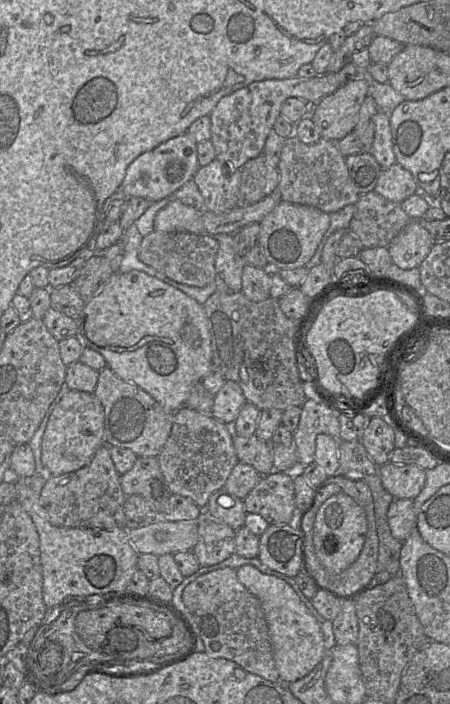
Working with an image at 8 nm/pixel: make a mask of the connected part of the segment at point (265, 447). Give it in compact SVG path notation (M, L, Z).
M233 433L233 445L239 462L251 465L261 476L274 471L271 442L264 442L255 435L243 437Z

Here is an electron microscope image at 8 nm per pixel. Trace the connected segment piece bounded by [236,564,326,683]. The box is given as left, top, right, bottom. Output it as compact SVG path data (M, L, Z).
M250 564L237 568L236 575L245 588L259 600L280 680L291 683L308 675L326 652L320 623L285 580L264 574Z

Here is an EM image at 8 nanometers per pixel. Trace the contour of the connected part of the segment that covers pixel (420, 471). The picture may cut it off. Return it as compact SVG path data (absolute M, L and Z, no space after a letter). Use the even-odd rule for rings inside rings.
M387 462L378 467L383 487L394 499L414 499L426 482L425 469L414 464Z

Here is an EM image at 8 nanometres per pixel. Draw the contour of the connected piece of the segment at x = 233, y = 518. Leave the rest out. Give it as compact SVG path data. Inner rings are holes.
M225 488L211 494L204 511L209 518L222 522L235 531L244 526L244 502Z

